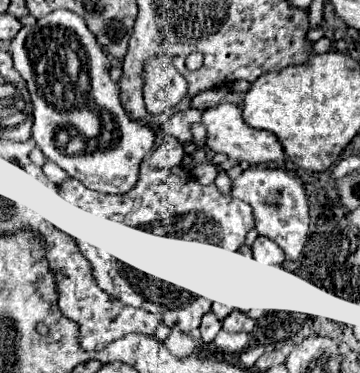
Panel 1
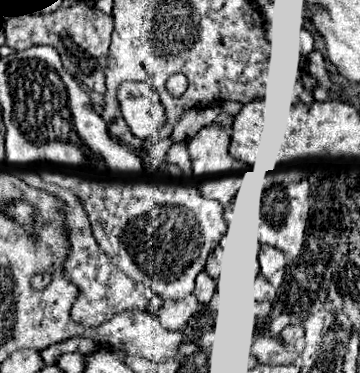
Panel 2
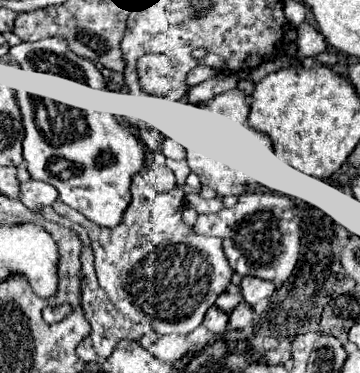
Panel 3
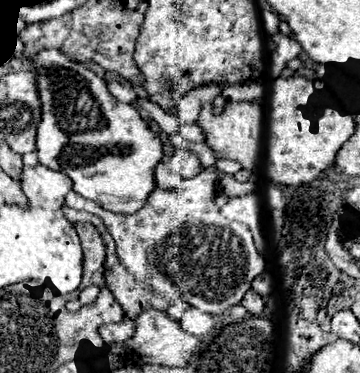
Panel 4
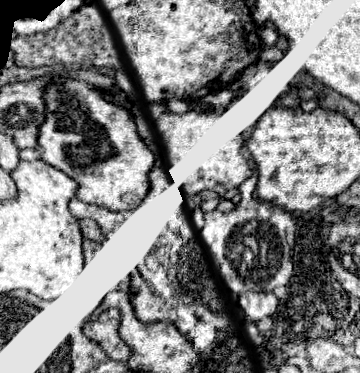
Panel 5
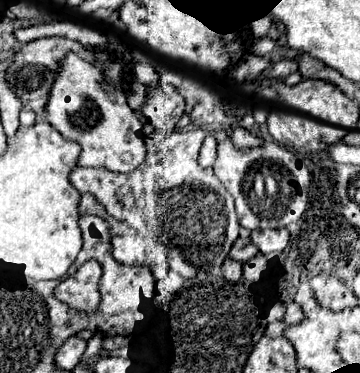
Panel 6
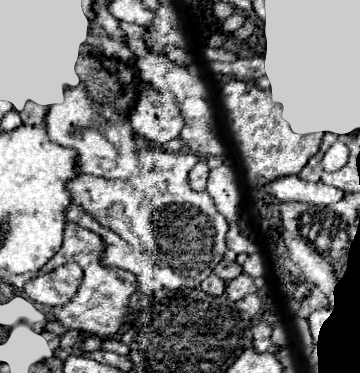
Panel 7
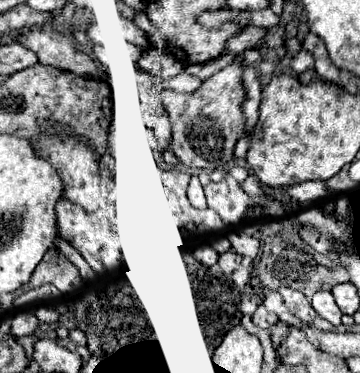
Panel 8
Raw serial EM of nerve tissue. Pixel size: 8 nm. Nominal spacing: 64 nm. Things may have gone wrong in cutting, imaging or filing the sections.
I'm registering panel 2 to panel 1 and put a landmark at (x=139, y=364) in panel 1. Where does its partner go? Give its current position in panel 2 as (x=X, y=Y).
(x=135, y=346)

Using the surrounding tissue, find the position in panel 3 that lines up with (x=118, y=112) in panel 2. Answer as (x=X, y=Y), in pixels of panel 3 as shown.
(x=134, y=85)

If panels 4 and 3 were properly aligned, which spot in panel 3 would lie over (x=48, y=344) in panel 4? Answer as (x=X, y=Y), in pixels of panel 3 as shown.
(x=28, y=356)

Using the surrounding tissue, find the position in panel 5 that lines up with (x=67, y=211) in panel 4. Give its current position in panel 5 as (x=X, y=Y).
(x=67, y=216)

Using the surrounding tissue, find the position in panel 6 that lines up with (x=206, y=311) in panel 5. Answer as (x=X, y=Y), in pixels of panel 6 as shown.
(x=178, y=262)

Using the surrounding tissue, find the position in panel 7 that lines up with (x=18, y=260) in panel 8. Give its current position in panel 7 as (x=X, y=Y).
(x=37, y=242)

